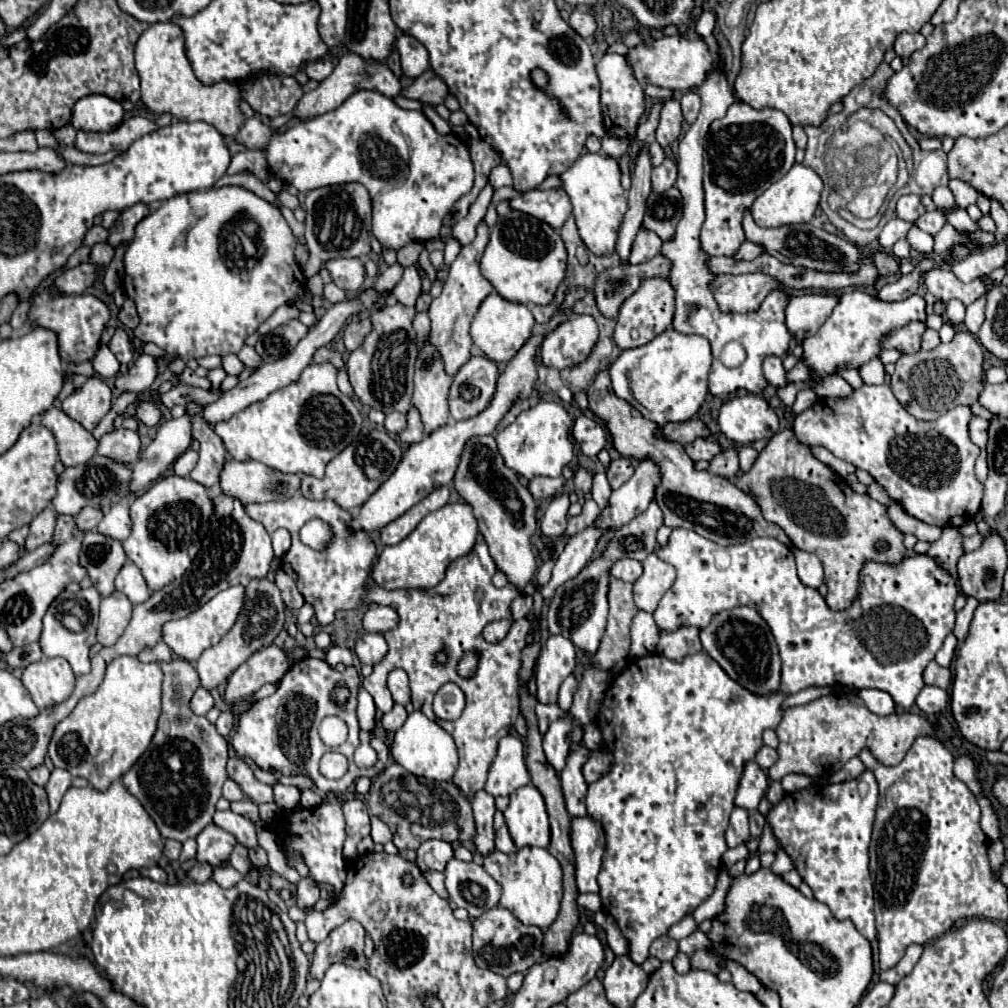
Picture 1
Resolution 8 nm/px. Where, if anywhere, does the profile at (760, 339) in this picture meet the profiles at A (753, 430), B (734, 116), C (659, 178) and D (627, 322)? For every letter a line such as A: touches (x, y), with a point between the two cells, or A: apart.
A: touches (742, 393)
B: touches (702, 179)
C: touches (677, 171)
D: touches (674, 300)

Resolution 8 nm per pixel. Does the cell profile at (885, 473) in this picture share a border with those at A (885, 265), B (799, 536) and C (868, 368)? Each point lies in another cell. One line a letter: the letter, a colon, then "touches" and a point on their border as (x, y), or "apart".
A: apart
B: touches (796, 437)
C: touches (875, 384)

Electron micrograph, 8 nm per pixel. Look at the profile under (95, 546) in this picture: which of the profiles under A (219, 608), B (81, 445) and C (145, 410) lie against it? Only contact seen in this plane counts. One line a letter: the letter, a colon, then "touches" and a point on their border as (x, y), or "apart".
A: apart
B: apart
C: apart

